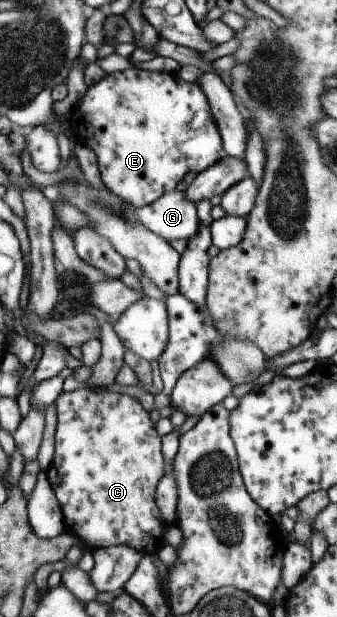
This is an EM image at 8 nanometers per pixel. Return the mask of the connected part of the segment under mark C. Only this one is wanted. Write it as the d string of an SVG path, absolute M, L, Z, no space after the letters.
M92 388L75 389L74 391L64 391L63 394L55 402L55 410L57 415L57 426L55 433L55 446L53 460L47 468L47 476L61 502L61 508L65 516L65 524L67 524L66 532L78 537L88 548L95 550L98 548L110 548L120 545L128 545L134 550L148 555L149 553L159 554L163 546L166 545L165 536L167 536L167 523L163 521L162 510L159 509L156 497L158 496L158 487L166 476L165 472L165 456L163 456L163 440L158 433L156 426L153 426L153 420L149 416L149 411L143 408L143 404L139 400L135 400L133 396L125 394L117 394L117 392L109 392L109 390L93 390Z

